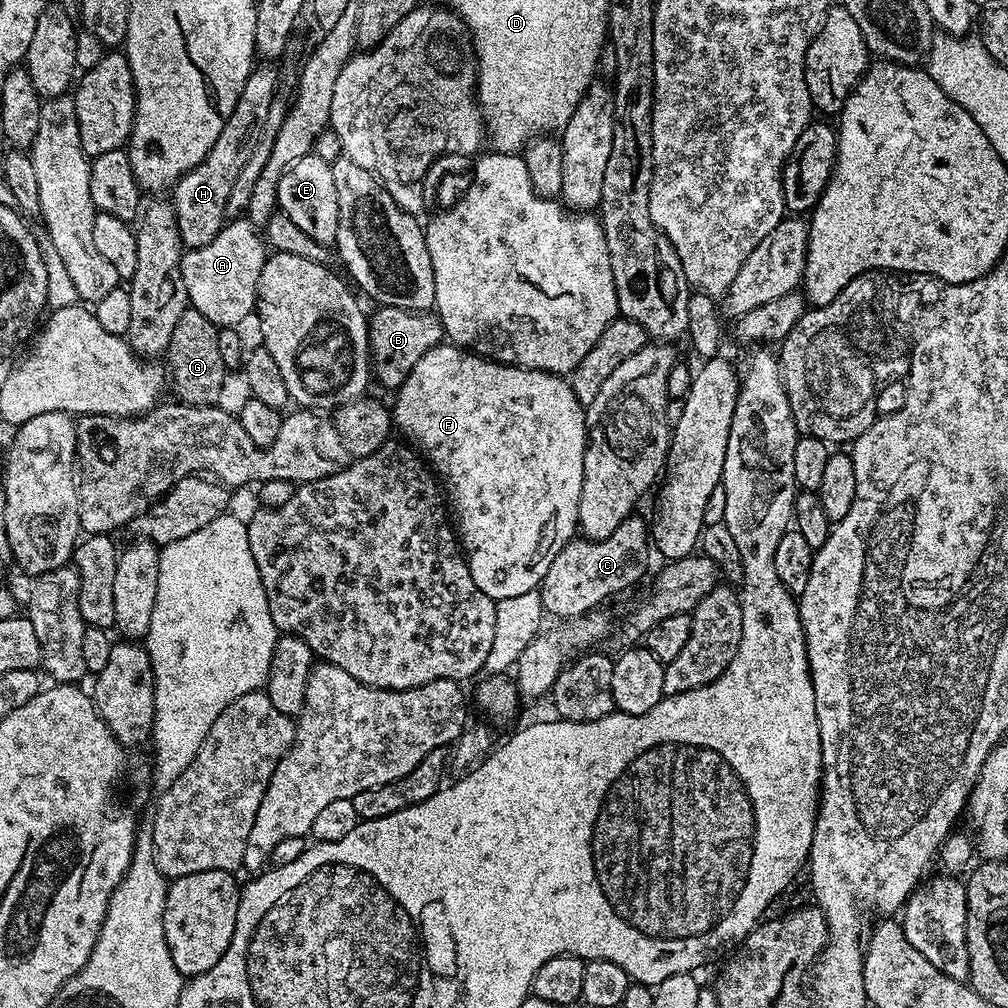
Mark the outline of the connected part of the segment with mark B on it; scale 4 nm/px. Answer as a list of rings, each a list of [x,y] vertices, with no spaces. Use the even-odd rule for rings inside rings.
[[[383,306],[375,309],[377,312],[371,313],[368,320],[368,351],[370,353],[370,368],[376,376],[391,390],[399,389],[400,384],[410,374],[410,370],[414,370],[414,366],[418,362],[418,358],[422,358],[422,354],[426,354],[430,349],[435,348],[437,344],[445,339],[444,327],[439,316],[435,311],[411,312],[410,310],[402,310],[401,308],[386,308]]]

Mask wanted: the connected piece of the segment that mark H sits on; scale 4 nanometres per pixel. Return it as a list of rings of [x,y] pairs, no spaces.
[[[268,62],[253,67],[246,78],[246,86],[242,86],[242,94],[226,126],[222,126],[222,134],[218,134],[214,146],[210,146],[210,150],[198,162],[198,166],[194,166],[174,185],[176,221],[180,231],[180,243],[185,249],[200,248],[206,242],[210,242],[226,223],[224,215],[226,198],[230,198],[234,178],[238,178],[238,170],[246,166],[246,158],[250,158],[256,139],[260,136],[260,130],[270,114],[270,106],[278,96],[276,72],[272,68],[275,67]]]

